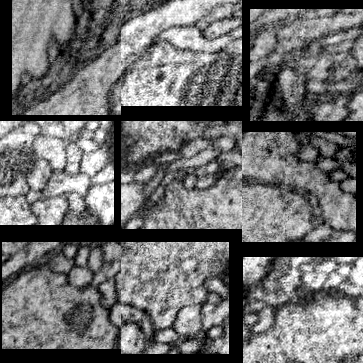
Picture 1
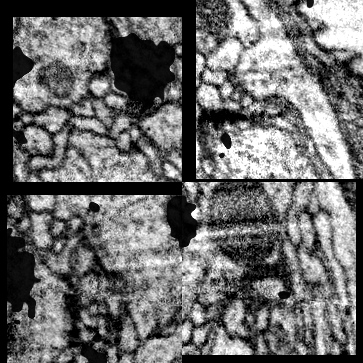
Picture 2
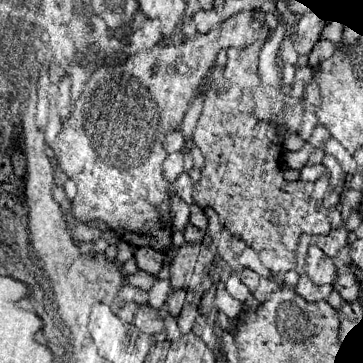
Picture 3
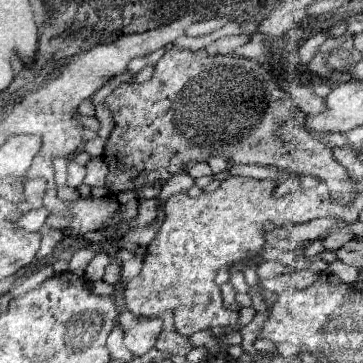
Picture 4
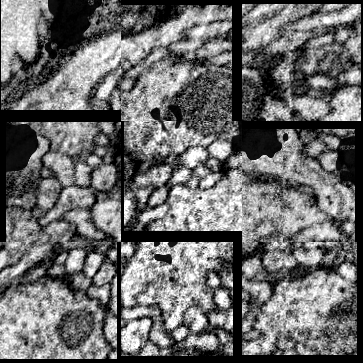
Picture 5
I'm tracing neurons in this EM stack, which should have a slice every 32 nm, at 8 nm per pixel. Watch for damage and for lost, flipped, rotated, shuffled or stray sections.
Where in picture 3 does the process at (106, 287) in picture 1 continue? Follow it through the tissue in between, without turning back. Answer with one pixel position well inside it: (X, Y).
(266, 287)

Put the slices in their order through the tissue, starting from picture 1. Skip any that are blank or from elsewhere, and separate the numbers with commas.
1, 2, 5, 3, 4

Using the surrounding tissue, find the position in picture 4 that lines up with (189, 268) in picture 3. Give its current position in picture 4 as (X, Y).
(101, 215)

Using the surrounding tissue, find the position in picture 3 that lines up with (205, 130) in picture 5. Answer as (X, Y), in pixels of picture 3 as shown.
(150, 149)

